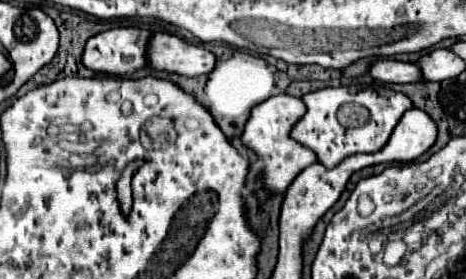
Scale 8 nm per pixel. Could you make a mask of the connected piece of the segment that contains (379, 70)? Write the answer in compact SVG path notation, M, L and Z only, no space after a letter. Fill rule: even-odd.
M379 59L371 61L369 71L373 79L379 79L383 83L415 83L423 81L419 67L413 63L403 63L403 61L393 61L393 59Z

